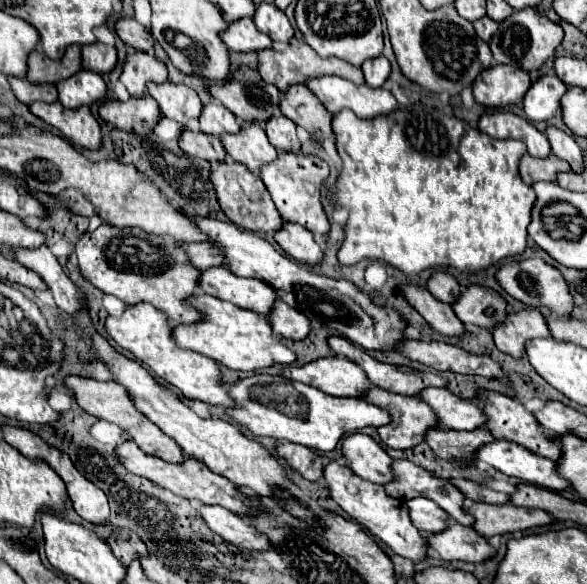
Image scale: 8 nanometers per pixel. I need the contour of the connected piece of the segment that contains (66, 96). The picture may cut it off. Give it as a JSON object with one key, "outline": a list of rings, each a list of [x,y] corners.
{"outline":[[[78,71],[78,75],[72,75],[70,79],[56,85],[60,103],[68,109],[80,109],[84,105],[92,105],[96,101],[106,99],[108,87],[98,73],[90,71]]]}

